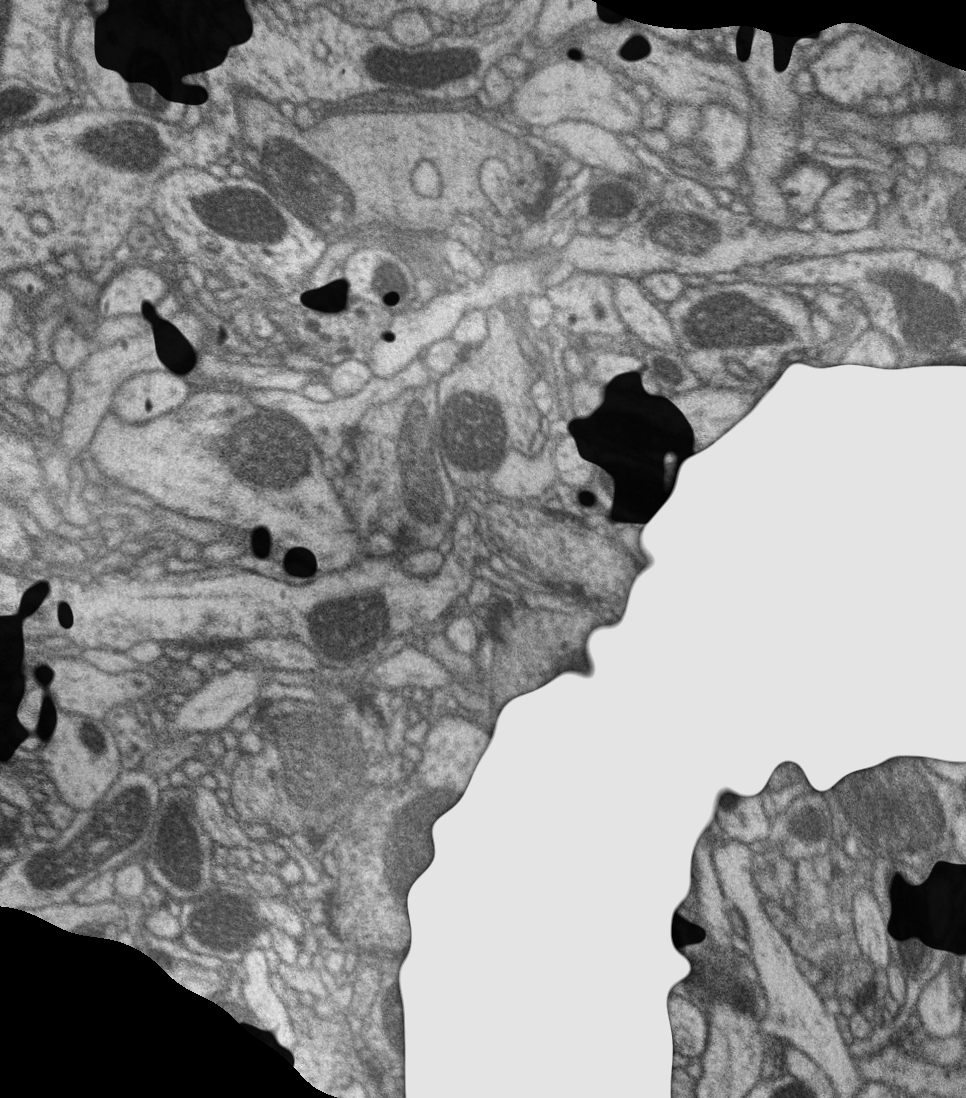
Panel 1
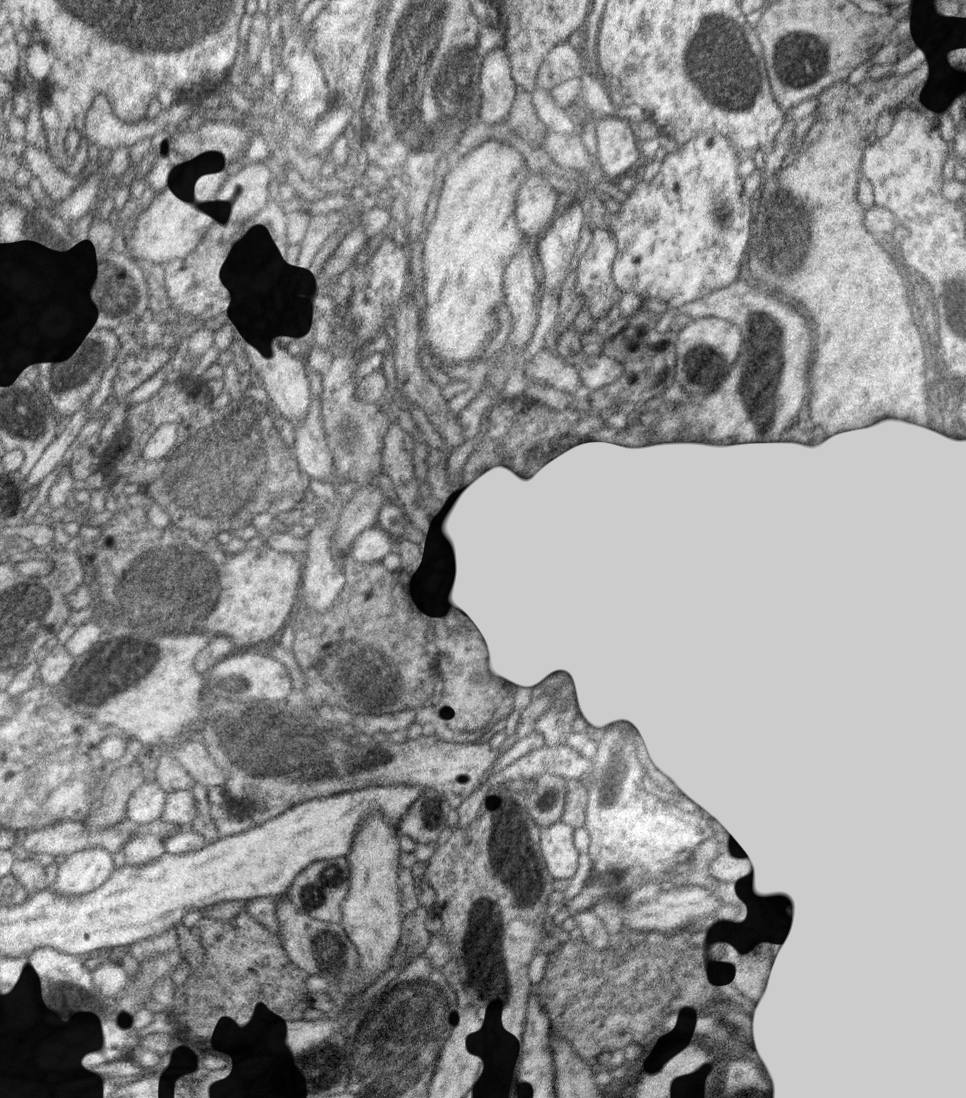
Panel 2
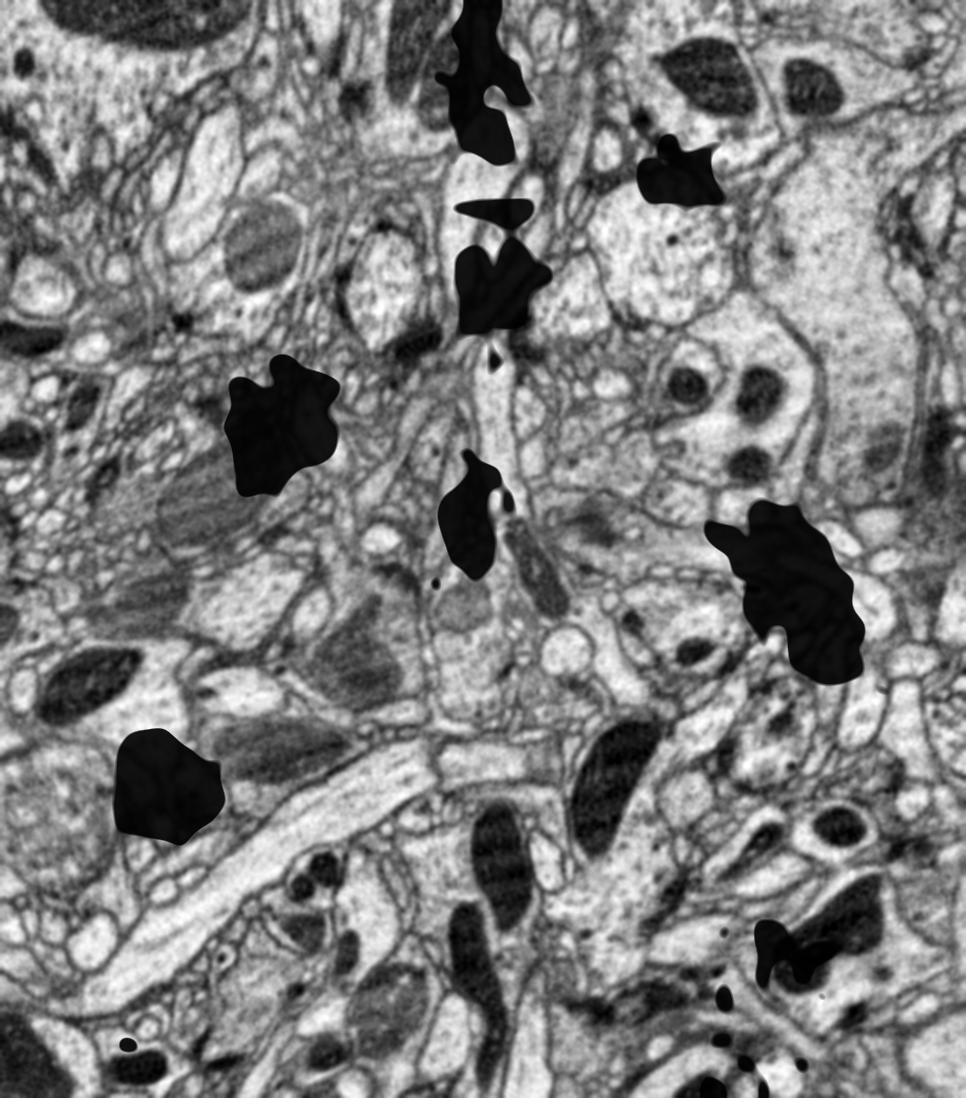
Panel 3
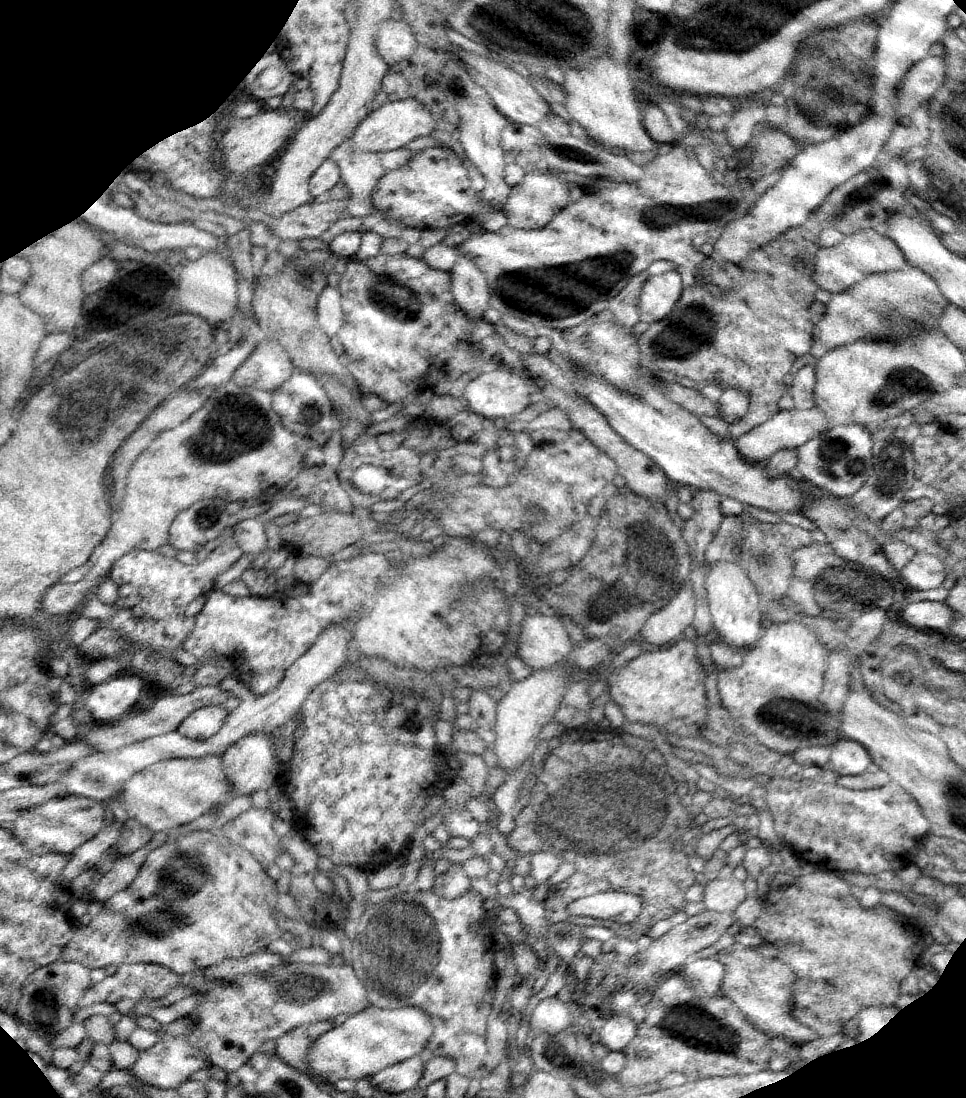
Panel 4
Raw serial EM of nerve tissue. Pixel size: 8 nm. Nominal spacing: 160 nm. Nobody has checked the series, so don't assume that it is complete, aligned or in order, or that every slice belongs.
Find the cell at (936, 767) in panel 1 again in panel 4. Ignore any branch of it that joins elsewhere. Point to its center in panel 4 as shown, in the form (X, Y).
(836, 268)

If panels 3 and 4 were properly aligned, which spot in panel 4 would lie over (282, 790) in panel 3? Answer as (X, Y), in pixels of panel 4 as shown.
(784, 534)

